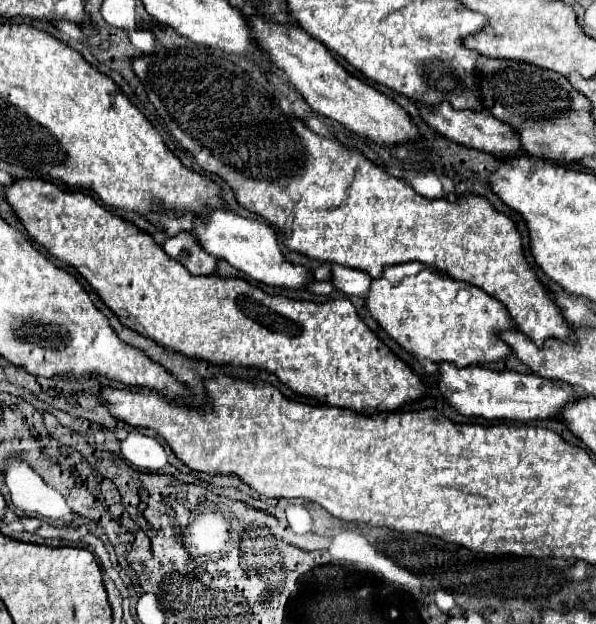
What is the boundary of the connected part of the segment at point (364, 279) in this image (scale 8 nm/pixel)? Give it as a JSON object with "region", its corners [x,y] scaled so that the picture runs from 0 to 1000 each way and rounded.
{"region":[[[557,423],[554,429],[557,436],[557,455],[564,465],[584,471],[584,474],[614,474],[614,465],[624,452],[624,446],[617,439],[607,439],[604,433],[584,429],[584,426],[570,426],[570,423]]]}

